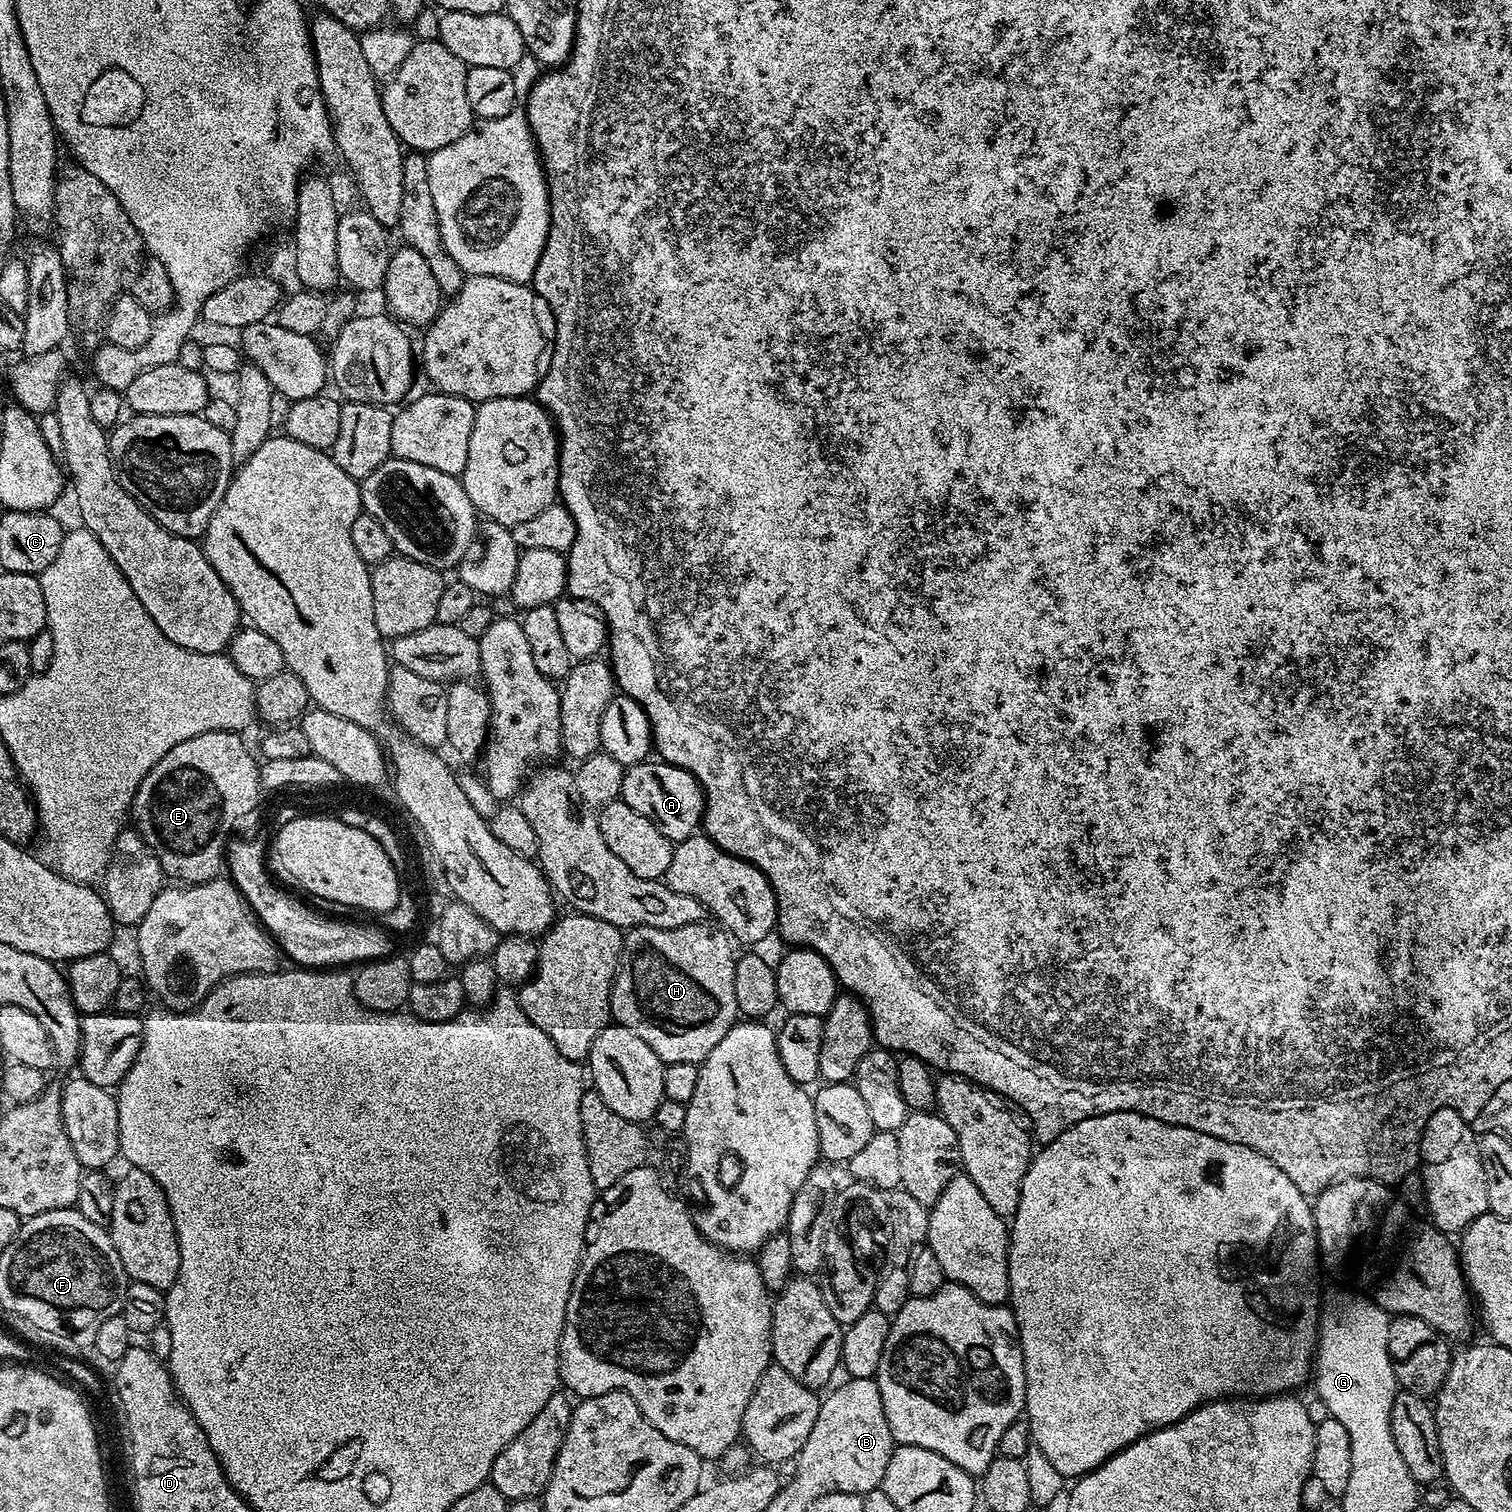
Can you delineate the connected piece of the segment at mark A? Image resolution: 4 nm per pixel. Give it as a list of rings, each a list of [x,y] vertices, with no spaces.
[[[652,763],[629,764],[625,767],[620,799],[626,802],[626,806],[634,806],[642,818],[650,818],[650,822],[654,822],[654,826],[658,826],[658,830],[662,830],[668,840],[685,840],[701,827],[704,819],[704,791],[686,770],[673,764]]]

